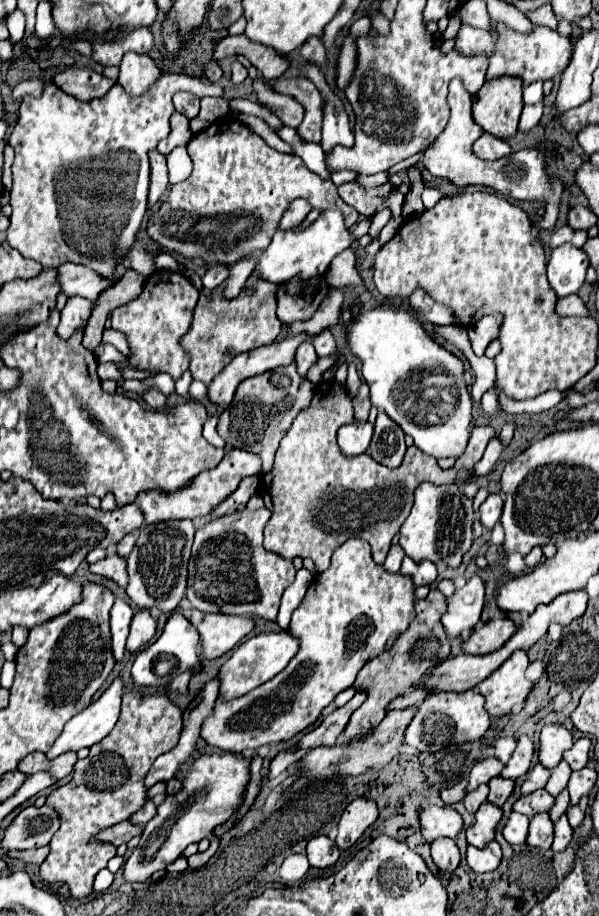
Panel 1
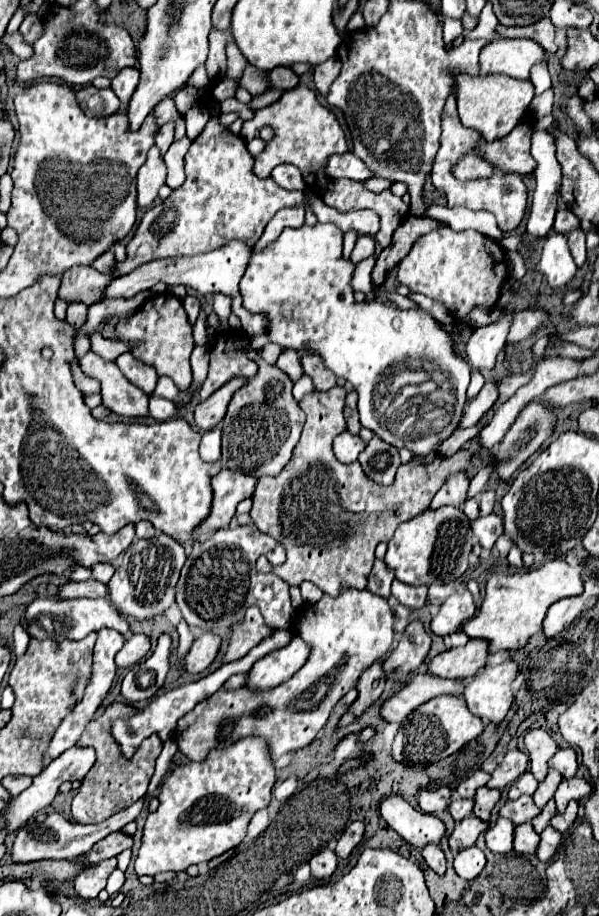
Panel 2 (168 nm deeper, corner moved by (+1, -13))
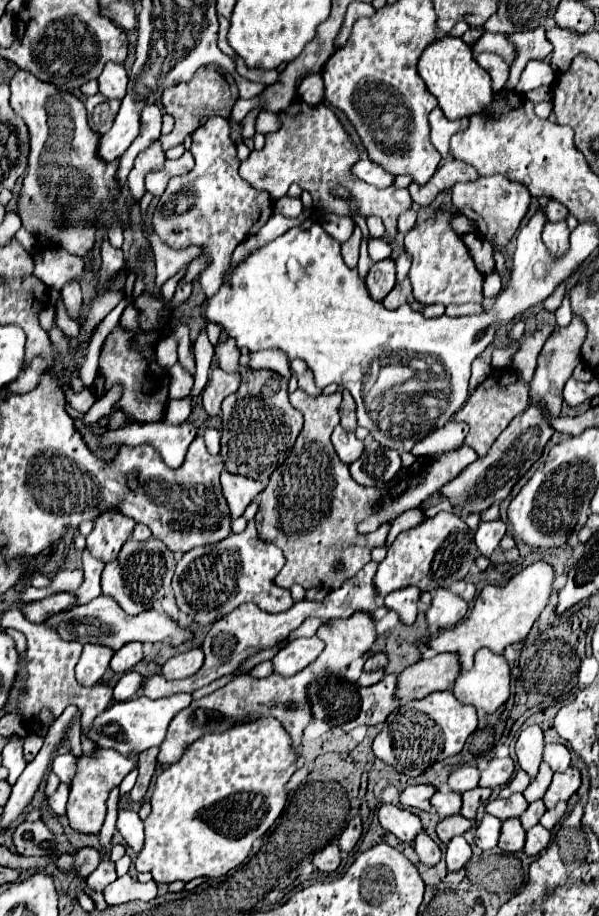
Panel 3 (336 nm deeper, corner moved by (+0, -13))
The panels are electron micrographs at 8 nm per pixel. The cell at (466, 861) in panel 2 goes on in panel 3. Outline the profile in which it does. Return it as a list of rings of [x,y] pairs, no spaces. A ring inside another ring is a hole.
[[[462,835],[452,837],[446,849],[448,849],[446,851],[446,863],[448,863],[450,871],[462,869],[470,861],[470,857],[472,857],[472,847],[466,843],[466,839]]]

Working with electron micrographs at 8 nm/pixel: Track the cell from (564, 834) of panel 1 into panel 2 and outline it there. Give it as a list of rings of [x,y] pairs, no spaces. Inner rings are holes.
[[[547,827],[543,833],[541,833],[541,843],[539,843],[539,849],[537,849],[537,857],[539,861],[543,863],[549,863],[553,859],[553,855],[557,853],[559,845],[561,845],[561,833],[553,827]]]

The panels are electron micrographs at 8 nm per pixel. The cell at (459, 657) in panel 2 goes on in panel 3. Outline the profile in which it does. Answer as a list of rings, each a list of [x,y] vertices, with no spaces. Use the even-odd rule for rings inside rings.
[[[440,653],[432,659],[422,659],[406,667],[396,681],[396,697],[422,699],[434,691],[446,691],[458,677],[458,661],[454,653]]]

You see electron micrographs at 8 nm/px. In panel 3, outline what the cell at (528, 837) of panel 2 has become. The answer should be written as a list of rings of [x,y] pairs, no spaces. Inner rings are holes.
[[[506,819],[502,821],[500,827],[500,837],[498,837],[498,847],[508,853],[518,853],[522,851],[526,839],[526,831],[520,825],[520,819]]]

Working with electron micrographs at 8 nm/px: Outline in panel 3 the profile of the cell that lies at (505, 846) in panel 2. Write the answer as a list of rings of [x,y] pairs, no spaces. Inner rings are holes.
[[[484,813],[480,823],[476,825],[474,843],[480,849],[494,849],[498,845],[498,829],[500,829],[500,821],[494,815]]]

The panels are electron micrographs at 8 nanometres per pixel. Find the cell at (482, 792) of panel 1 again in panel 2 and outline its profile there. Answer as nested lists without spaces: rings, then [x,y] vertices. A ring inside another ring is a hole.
[[[455,793],[453,801],[449,805],[449,813],[453,815],[455,823],[459,823],[461,819],[473,815],[473,805],[475,805],[475,799],[463,799],[463,797],[457,797],[457,793]]]

